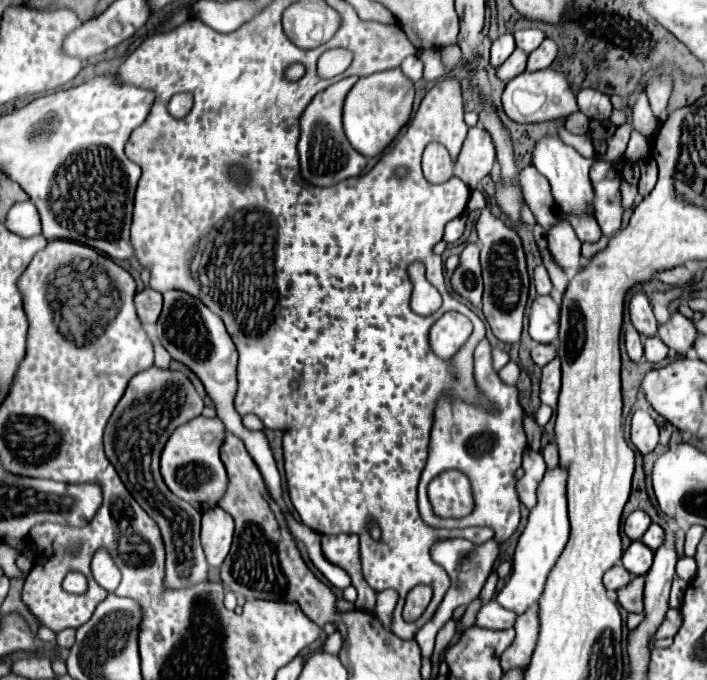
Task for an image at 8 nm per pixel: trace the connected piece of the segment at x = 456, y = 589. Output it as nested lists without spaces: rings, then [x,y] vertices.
[[[462,538],[444,540],[444,542],[436,542],[436,544],[434,544],[434,548],[432,548],[432,558],[448,572],[448,576],[450,576],[450,580],[452,580],[452,586],[450,586],[450,590],[446,592],[442,604],[438,606],[434,618],[432,618],[430,622],[426,622],[426,624],[416,632],[416,636],[414,636],[414,640],[418,642],[418,646],[420,646],[420,650],[422,650],[424,656],[432,656],[434,638],[436,638],[438,630],[452,618],[454,608],[458,608],[458,606],[462,606],[462,604],[468,606],[472,600],[478,598],[478,594],[480,594],[480,590],[482,590],[482,586],[484,586],[488,574],[490,574],[492,568],[494,568],[494,562],[496,562],[498,554],[500,554],[500,544],[498,544],[494,538],[488,540],[488,542],[484,542],[484,544],[472,544],[472,542],[462,540]]]

